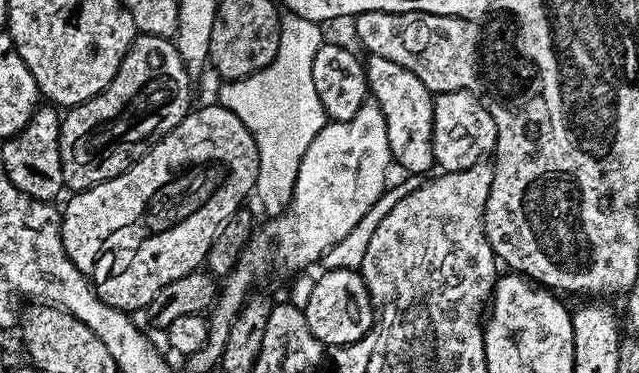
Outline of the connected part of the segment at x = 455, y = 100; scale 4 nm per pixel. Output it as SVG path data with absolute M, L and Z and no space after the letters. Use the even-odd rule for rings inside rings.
M471 91L441 92L432 102L432 149L444 172L461 172L481 163L496 151L497 133L487 103Z

